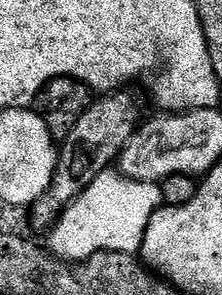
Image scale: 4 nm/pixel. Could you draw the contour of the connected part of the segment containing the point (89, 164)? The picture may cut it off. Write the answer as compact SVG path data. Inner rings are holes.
M114 91L90 100L87 111L79 115L79 123L71 130L64 141L60 142L57 166L51 187L31 207L33 225L37 229L52 230L56 220L68 205L75 200L98 175L106 172L109 165L120 158L123 147L137 132L142 124L141 105L137 97L129 91Z

